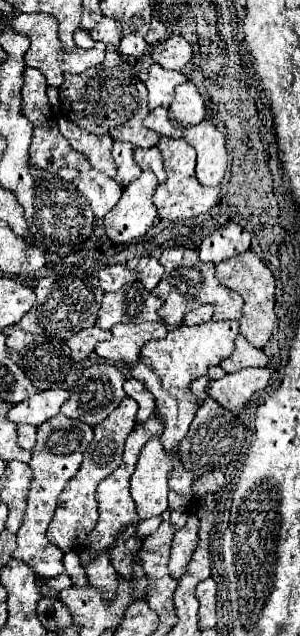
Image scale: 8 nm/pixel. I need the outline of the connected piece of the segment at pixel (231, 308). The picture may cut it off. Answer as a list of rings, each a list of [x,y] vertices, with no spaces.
[[[184,246],[166,248],[158,262],[166,268],[166,272],[164,272],[164,280],[160,280],[160,284],[152,290],[152,294],[162,300],[158,316],[166,324],[180,326],[184,314],[188,314],[190,310],[202,304],[214,304],[214,320],[240,320],[240,312],[242,312],[240,296],[218,284],[214,276],[214,264],[200,262],[194,248],[184,248]]]

